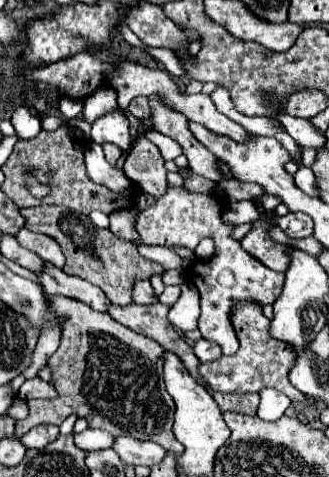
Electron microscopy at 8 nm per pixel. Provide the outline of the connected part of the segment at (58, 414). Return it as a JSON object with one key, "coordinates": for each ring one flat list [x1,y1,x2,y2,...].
{"coordinates":[[51,297,51,305,59,315,67,317,63,321,61,345,55,355,49,357,59,397,29,401,31,413,27,419,17,421,17,437,23,437,37,425,61,425,77,411,77,415,85,417,93,429,105,429,113,437,129,435,145,441,151,439,179,457,183,453,183,445,171,431,175,403,161,377,163,347,157,341,117,323,111,315,93,311,77,299]]}

